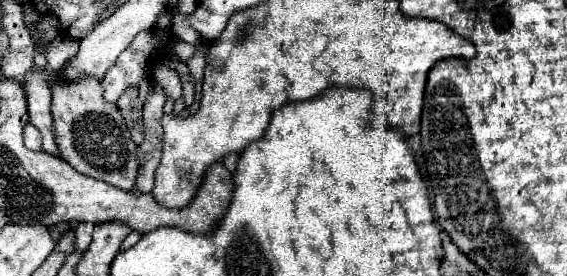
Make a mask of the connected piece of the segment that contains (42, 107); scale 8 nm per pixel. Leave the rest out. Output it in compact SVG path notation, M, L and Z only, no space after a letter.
M30 69L24 77L24 91L28 99L28 119L38 131L42 133L44 145L42 149L46 153L58 155L58 147L54 143L54 125L52 125L52 115L50 115L50 87L44 79L42 73Z

